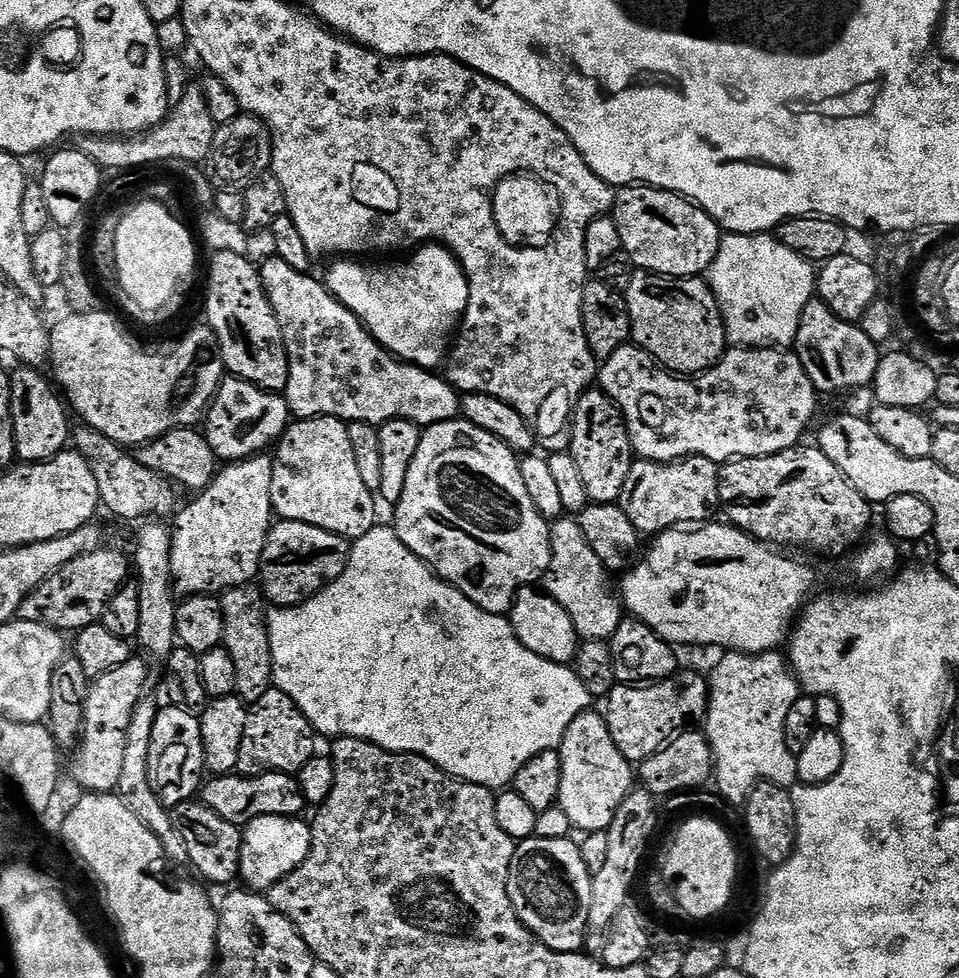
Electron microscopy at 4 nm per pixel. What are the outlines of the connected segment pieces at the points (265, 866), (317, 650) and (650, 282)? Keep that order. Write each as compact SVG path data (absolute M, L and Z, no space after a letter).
M266 815L245 825L238 874L249 891L267 892L305 861L312 847L312 831L311 825L302 821L297 817Z
M392 526L371 528L361 540L351 545L346 570L335 582L295 608L273 607L267 613L266 623L272 651L272 683L296 703L298 710L302 710L302 714L312 724L313 733L327 738L349 736L370 742L388 752L421 756L455 780L465 780L493 790L507 789L515 781L518 770L522 770L530 758L559 749L570 722L574 722L578 714L589 711L594 704L594 697L588 693L586 686L582 686L576 671L567 664L542 658L534 654L534 650L526 650L507 615L499 616L482 610L454 585L441 580L399 540Z
M636 270L632 273L626 299L632 323L631 339L635 347L650 353L659 367L673 374L679 374L681 377L689 378L708 372L724 357L726 351L724 315L720 313L720 301L708 287L707 279L669 278Z

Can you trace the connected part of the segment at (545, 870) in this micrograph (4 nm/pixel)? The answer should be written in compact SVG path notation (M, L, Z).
M533 838L516 845L512 865L508 868L508 896L516 916L546 946L559 952L579 952L585 947L584 931L592 914L592 878L588 864L572 838Z

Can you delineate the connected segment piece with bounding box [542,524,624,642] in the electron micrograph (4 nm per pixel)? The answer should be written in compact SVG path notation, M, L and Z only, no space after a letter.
M553 525L551 529L551 560L542 577L543 591L555 598L570 614L579 639L605 642L610 640L624 619L624 610L619 599L613 593L610 595L606 586L604 564L585 542L577 525Z

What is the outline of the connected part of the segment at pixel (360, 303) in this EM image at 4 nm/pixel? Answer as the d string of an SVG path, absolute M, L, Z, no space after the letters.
M429 242L417 247L409 256L412 257L401 264L388 264L385 268L376 269L368 264L359 264L356 258L337 259L329 263L332 265L328 268L326 287L336 301L349 308L364 323L365 330L397 360L436 370L439 364L441 367L445 363L450 352L450 341L463 321L468 302L468 276L455 254L443 243Z

